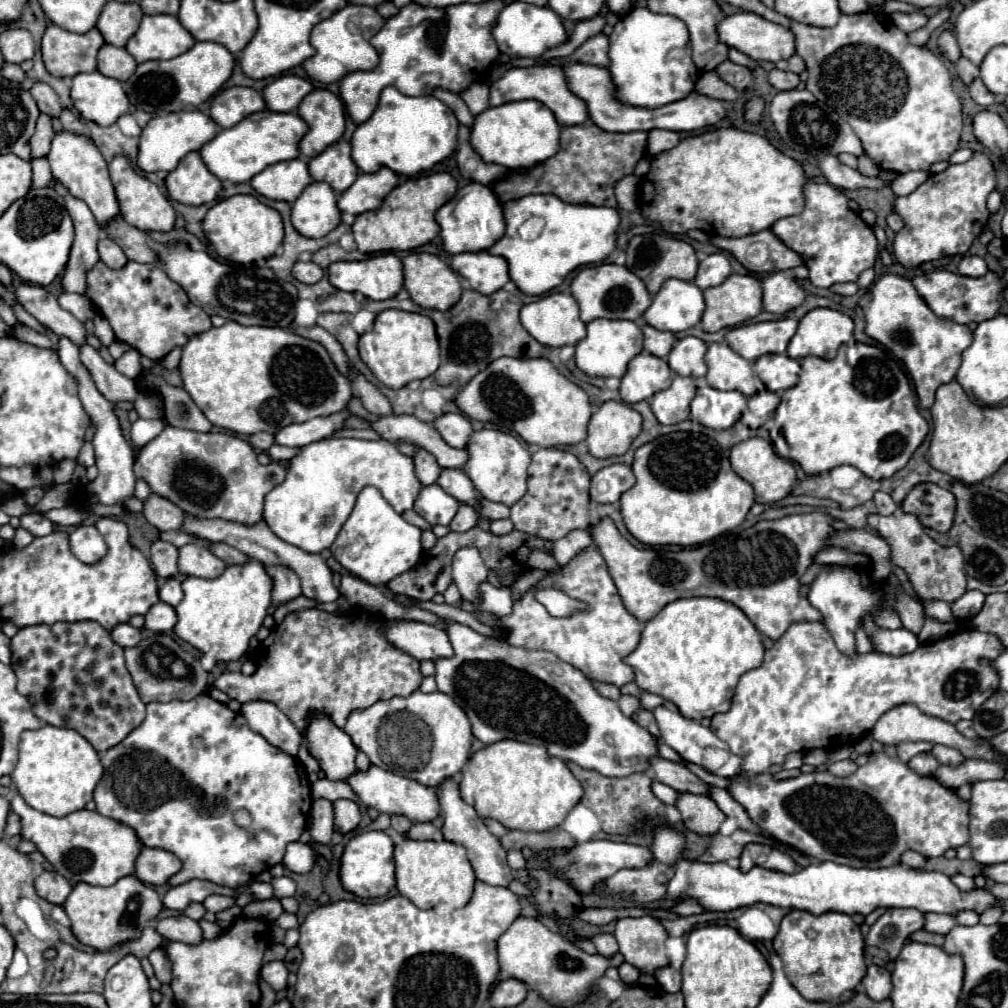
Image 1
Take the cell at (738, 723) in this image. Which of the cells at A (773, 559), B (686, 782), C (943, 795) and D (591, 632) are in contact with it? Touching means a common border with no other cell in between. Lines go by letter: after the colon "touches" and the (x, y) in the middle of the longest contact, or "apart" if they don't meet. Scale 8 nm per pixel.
A: touches (797, 622)
B: apart
C: touches (755, 774)
D: apart

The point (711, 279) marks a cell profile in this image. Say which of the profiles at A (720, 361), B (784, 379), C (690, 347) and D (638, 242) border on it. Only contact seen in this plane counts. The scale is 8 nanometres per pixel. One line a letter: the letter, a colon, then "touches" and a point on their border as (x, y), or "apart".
A: apart
B: apart
C: apart
D: touches (697, 269)

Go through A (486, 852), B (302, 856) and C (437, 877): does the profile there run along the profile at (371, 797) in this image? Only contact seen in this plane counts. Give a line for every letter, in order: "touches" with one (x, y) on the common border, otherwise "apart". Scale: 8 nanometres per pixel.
A: touches (438, 801)
B: apart
C: apart

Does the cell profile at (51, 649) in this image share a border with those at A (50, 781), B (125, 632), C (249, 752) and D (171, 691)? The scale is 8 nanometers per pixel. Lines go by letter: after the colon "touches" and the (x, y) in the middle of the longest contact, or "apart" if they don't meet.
A: touches (77, 732)
B: touches (115, 641)
C: touches (127, 733)
D: touches (132, 678)

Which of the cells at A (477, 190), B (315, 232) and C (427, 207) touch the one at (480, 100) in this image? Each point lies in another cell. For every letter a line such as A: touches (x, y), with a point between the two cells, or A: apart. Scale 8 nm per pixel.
A: apart
B: apart
C: apart

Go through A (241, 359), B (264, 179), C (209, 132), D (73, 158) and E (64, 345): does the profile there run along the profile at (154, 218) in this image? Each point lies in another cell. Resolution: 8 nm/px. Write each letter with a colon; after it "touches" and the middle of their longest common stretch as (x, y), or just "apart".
A: apart
B: apart
C: touches (138, 170)
D: touches (114, 189)
E: apart

